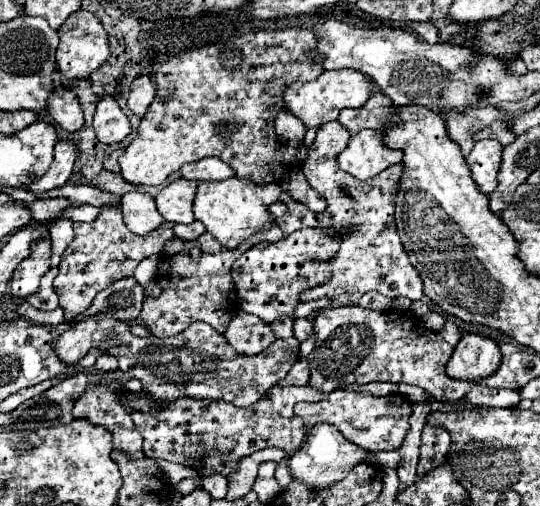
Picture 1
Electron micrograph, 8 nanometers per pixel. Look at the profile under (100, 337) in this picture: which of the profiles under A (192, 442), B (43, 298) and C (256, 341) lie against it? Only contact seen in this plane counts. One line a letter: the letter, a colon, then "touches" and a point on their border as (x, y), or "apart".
A: touches (221, 399)
B: apart
C: touches (245, 354)

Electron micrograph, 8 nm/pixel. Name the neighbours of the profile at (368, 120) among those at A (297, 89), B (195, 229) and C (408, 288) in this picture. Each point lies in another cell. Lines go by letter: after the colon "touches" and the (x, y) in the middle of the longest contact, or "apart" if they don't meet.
A: touches (355, 107)
B: apart
C: touches (344, 128)

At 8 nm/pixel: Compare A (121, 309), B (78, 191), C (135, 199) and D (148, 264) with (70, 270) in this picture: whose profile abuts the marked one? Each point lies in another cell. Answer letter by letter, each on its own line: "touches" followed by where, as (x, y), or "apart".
A: touches (99, 292)
B: touches (109, 203)
C: touches (129, 228)
D: touches (139, 263)

